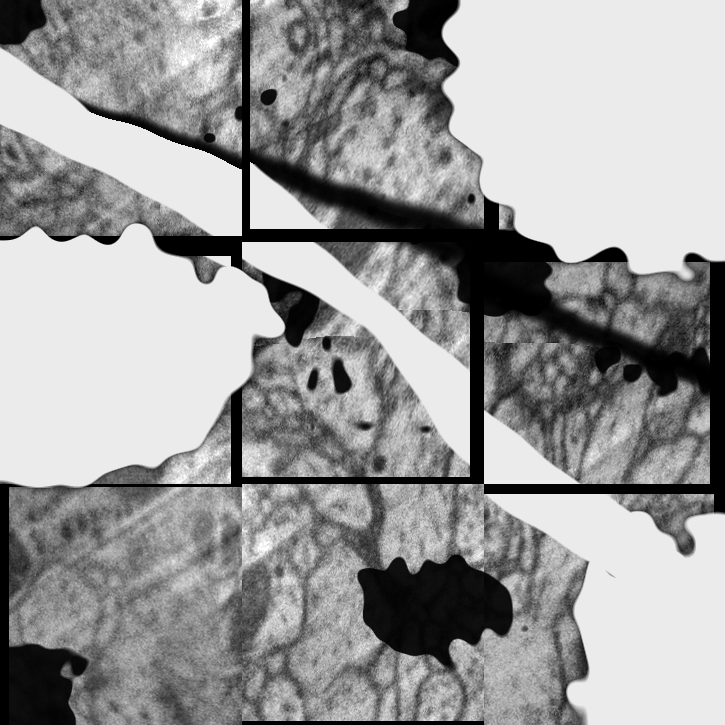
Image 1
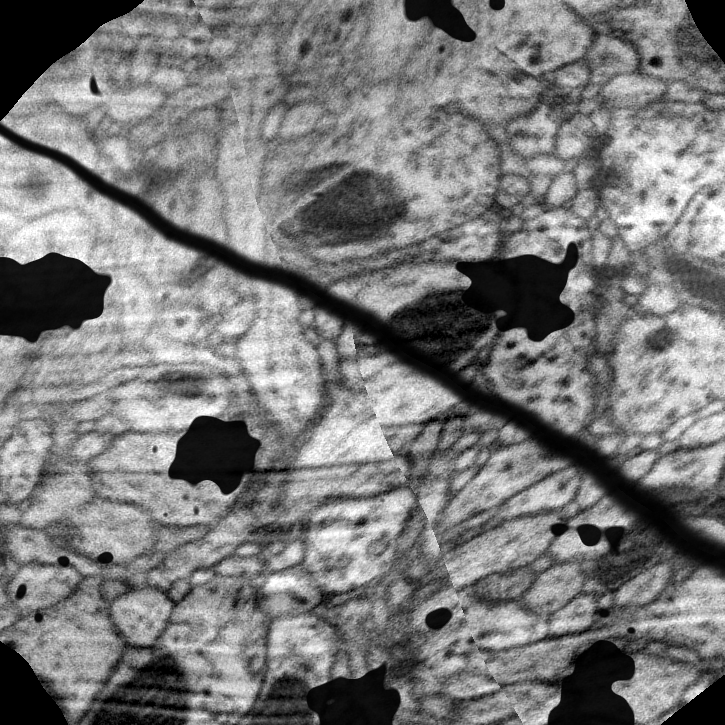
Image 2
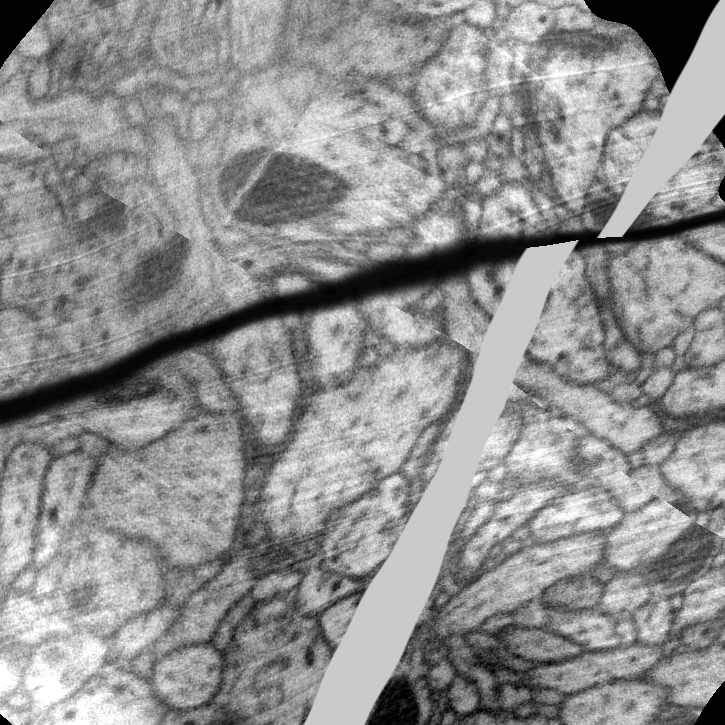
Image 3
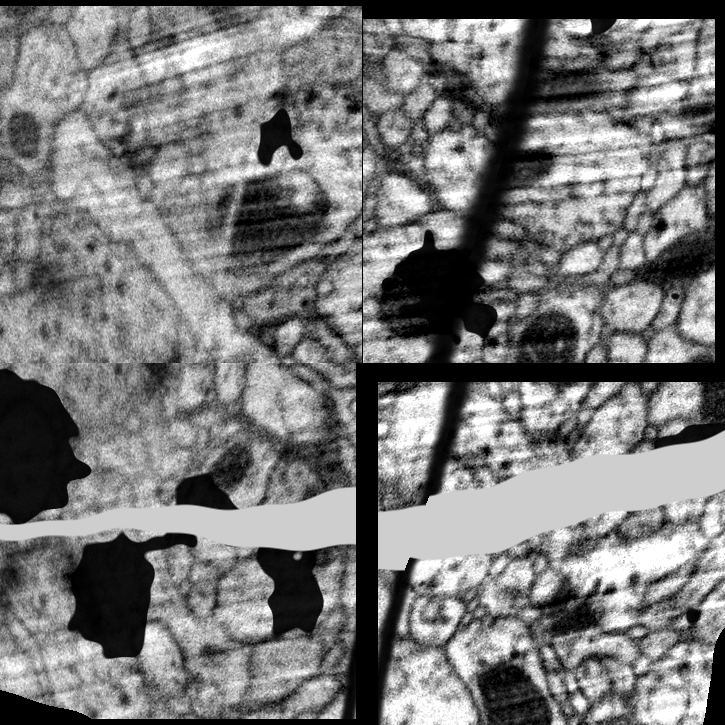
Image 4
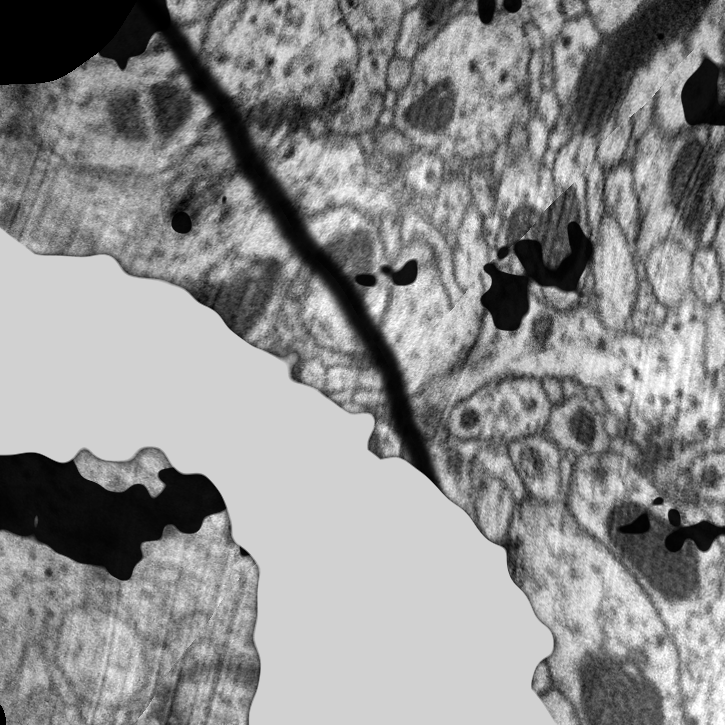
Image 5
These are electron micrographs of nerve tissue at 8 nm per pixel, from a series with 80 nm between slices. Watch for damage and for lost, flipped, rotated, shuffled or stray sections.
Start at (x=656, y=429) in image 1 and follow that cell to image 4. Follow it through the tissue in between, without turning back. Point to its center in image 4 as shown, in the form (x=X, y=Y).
(x=648, y=519)

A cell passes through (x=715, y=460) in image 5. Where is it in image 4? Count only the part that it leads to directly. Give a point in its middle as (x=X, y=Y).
(x=596, y=683)

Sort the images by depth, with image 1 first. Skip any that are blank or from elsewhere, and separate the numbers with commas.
1, 3, 2, 4, 5

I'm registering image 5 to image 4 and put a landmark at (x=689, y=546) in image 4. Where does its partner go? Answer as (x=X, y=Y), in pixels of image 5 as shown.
(x=702, y=324)

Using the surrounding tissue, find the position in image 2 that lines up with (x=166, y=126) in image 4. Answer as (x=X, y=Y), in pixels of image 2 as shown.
(x=338, y=78)

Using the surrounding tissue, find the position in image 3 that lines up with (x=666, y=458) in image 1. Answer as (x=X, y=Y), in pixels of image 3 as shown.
(x=533, y=636)

